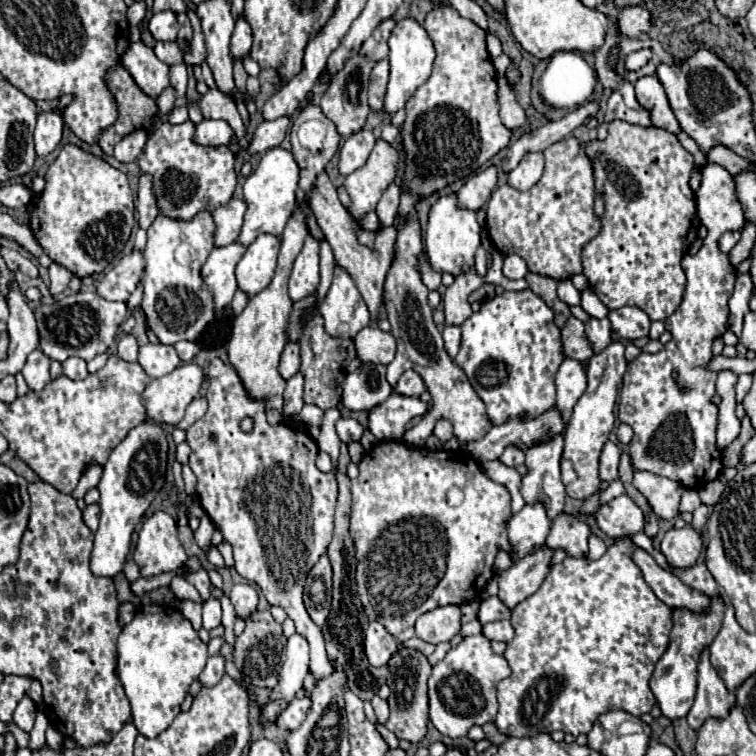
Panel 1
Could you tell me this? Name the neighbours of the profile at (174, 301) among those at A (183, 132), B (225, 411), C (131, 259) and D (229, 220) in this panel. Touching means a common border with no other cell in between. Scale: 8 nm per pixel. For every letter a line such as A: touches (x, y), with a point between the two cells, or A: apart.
A: touches (185, 219)
B: apart
C: touches (145, 265)
D: touches (214, 229)

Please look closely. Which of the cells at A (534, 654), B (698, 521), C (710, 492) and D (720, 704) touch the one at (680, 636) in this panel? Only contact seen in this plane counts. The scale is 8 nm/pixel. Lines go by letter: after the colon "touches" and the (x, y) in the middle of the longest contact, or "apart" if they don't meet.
A: touches (659, 659)
B: apart
C: apart
D: touches (696, 680)

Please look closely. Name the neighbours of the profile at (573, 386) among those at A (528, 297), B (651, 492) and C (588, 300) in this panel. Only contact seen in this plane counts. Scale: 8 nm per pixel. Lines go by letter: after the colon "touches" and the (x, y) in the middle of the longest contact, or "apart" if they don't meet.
A: touches (554, 381)
B: apart
C: apart

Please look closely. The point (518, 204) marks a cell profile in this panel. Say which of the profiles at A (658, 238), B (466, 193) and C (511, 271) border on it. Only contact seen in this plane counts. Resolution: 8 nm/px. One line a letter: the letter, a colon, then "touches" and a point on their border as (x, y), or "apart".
A: touches (592, 166)
B: touches (490, 197)
C: touches (522, 258)

